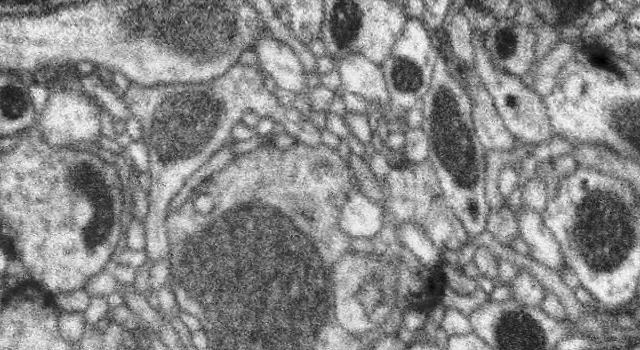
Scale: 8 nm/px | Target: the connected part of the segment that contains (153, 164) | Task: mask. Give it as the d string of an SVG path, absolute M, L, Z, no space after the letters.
M258 63L235 64L221 77L211 81L193 84L158 85L142 88L130 84L122 95L131 115L142 125L142 140L148 145L150 161L150 192L148 193L146 227L146 255L156 263L165 258L169 261L169 241L165 227L167 205L179 193L182 185L220 148L232 141L232 127L244 120L242 114L253 113L271 118L276 124L284 125L284 131L292 136L295 143L319 145L321 132L305 119L295 107L285 110L275 100L273 92L261 84L264 69Z

